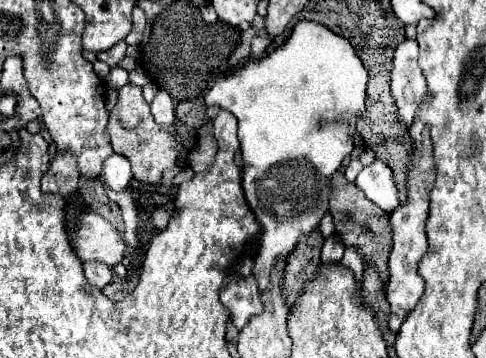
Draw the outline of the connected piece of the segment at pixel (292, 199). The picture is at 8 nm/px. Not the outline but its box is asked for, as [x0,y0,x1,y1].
[206,21,368,289]

